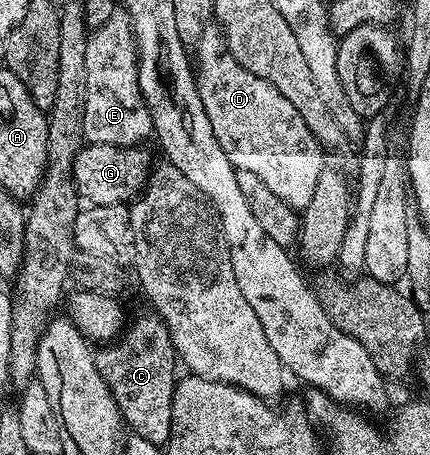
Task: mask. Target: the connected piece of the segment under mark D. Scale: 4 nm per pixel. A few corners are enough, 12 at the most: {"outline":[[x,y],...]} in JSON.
{"outline":[[197,48],[201,105],[236,171],[313,201],[325,152],[301,113],[227,51]]}

